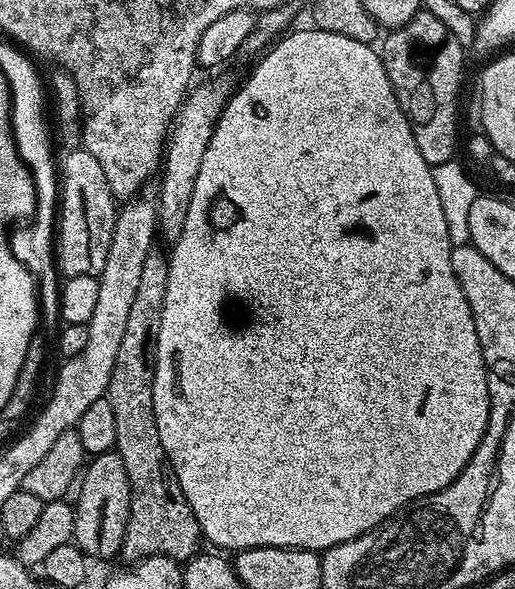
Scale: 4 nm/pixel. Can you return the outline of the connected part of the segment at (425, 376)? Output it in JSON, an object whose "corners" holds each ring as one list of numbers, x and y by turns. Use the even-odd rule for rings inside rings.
{"corners":[[306,26,303,32,296,31,286,32,253,65,254,73,243,84,241,81,237,85,208,142,208,150,204,150,204,162,200,162,200,174,196,178,196,190,192,190,192,202,188,205,188,218,184,218,184,230,172,246,171,252,174,253,169,253,168,256,170,262,168,294,164,294,164,314,160,314,160,334,154,351,152,398,156,410,156,430,160,430,160,442,164,442,166,456,170,459,170,465,174,467,174,473,180,482,180,490,184,490,184,498,188,498,188,506,192,506,192,514,196,514,196,522,203,537,207,541,211,540,215,544,211,545,218,550,306,548,310,552,321,554,340,542,360,538,365,532,370,532,376,526,383,524,389,516,403,511,413,500,419,500,428,494,436,494,450,485,462,473,464,466,468,466,476,446,480,446,490,417,490,395,484,354,480,350,480,338,476,338,476,322,472,318,468,298,464,298,464,290,460,282,456,282,456,273,452,270,452,247,449,242,448,225,444,220,443,207,440,206,440,197,433,181,432,166,424,162,420,146,416,146,416,138,412,138,410,123,392,90,390,79,382,65,381,55,371,45,355,42,353,38,344,38,344,34,328,34,313,26]]}

